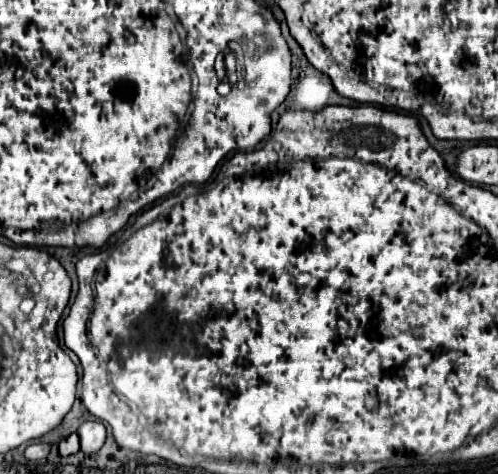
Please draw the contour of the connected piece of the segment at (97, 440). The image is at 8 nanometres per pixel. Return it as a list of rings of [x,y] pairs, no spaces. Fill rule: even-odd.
[[[87,421],[77,431],[81,439],[81,451],[83,453],[95,453],[105,443],[105,425],[99,421]]]

